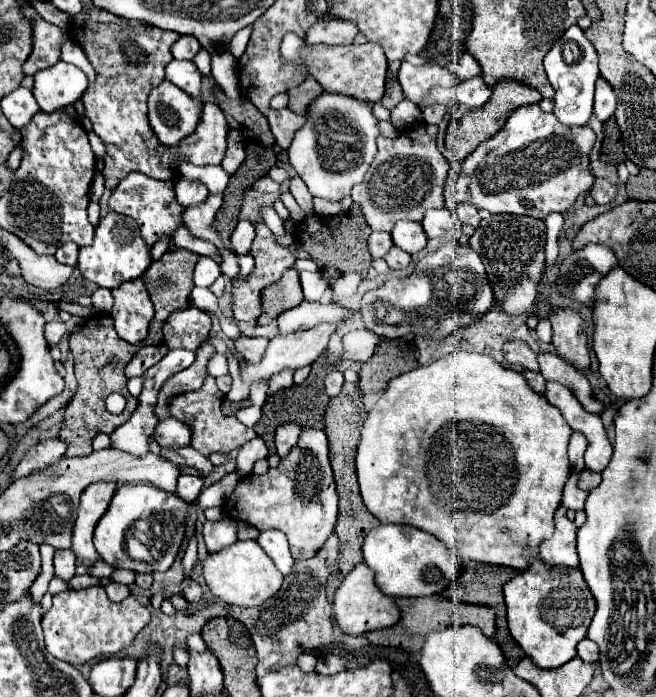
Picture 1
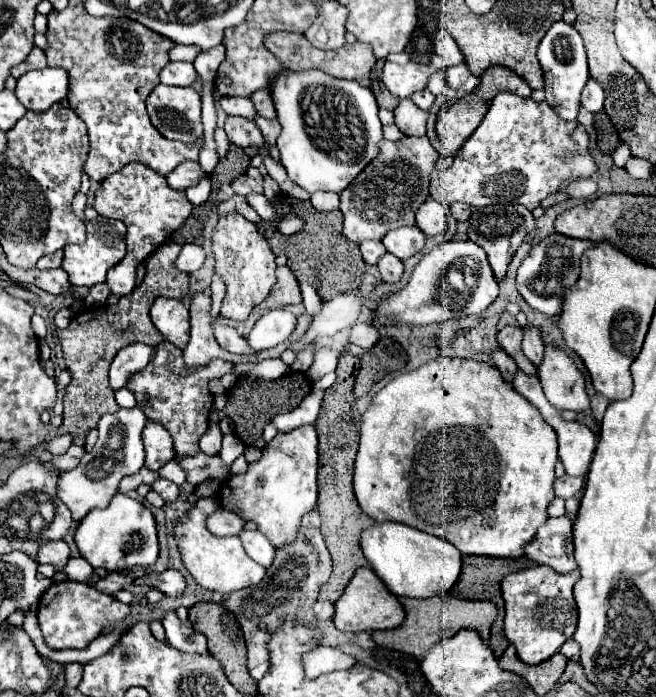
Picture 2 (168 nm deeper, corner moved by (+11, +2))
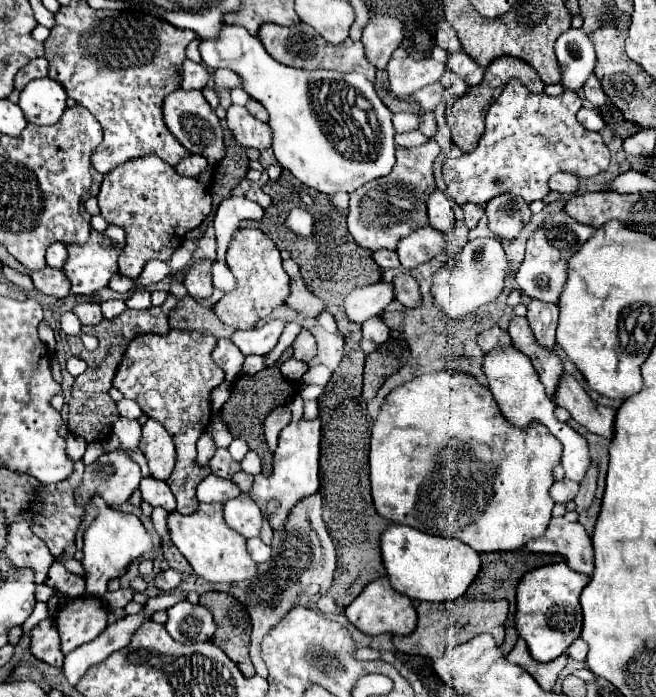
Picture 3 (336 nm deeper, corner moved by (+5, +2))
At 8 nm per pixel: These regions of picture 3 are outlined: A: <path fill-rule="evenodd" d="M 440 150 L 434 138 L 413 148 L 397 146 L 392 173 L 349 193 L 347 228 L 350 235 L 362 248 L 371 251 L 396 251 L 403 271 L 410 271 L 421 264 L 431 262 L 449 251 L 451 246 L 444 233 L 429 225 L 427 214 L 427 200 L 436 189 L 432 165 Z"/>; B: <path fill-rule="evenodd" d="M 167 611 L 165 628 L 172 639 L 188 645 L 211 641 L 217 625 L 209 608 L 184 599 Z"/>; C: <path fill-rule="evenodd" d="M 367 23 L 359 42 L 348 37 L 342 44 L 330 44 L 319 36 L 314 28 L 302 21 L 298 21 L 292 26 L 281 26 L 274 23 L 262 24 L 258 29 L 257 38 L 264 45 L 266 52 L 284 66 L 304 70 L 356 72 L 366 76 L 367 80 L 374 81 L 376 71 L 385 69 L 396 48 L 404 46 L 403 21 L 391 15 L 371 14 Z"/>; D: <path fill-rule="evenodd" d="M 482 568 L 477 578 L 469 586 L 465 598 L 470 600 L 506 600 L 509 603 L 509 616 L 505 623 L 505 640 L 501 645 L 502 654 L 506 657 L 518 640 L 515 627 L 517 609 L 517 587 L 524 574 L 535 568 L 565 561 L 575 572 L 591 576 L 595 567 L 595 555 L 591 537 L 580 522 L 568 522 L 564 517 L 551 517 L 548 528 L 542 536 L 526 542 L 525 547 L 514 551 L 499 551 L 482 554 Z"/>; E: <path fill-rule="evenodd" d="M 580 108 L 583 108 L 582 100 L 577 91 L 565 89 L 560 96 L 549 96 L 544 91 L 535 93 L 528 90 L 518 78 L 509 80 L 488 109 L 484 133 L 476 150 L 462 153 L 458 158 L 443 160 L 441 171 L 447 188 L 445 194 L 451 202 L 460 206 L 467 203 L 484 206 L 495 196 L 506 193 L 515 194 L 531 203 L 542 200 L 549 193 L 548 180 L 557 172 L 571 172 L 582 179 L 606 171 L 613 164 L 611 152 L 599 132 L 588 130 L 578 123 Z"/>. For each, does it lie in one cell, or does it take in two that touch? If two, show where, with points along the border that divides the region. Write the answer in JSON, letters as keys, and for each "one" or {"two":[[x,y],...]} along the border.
{"A":{"two":[[428,225],[423,225],[411,231],[396,245],[395,250]]},"B":"one","C":{"two":[[361,41],[365,57],[377,69]]},"D":{"two":[[524,549],[532,552],[558,553],[565,560]]},"E":"one"}

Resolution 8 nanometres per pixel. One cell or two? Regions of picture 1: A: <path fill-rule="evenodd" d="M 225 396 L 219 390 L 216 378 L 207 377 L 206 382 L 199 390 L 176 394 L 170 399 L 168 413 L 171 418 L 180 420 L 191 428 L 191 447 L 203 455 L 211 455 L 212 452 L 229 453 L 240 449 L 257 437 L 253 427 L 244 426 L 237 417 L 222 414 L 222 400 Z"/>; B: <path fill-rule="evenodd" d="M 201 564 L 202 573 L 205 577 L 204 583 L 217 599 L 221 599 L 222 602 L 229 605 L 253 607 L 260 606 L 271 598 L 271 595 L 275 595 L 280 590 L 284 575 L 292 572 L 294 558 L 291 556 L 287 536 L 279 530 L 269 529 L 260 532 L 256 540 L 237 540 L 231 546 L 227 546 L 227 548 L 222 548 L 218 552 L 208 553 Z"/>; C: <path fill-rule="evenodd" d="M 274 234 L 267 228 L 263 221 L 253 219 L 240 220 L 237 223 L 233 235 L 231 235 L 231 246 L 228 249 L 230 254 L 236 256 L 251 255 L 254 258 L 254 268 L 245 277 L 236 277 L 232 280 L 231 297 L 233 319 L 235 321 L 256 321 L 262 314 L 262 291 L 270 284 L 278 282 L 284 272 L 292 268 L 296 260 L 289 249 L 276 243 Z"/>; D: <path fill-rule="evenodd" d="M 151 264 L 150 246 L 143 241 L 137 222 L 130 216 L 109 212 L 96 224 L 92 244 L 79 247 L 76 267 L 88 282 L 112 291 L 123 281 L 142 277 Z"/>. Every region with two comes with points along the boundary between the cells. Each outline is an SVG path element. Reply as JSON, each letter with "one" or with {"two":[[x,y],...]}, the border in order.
{"A":"one","B":{"two":[[256,540],[263,552],[283,575]]},"C":{"two":[[254,220],[254,236],[249,249],[250,254]]},"D":"one"}

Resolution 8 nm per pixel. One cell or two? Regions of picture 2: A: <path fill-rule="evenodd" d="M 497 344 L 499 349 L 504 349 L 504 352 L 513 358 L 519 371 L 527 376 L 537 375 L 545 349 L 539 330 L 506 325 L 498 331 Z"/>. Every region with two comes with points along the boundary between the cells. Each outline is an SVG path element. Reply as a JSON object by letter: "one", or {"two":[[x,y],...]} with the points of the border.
{"A":{"two":[[525,329],[520,344],[521,352],[536,369]]}}

